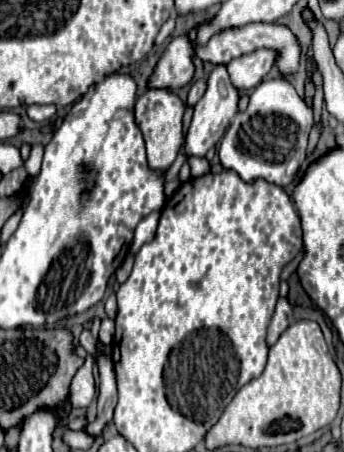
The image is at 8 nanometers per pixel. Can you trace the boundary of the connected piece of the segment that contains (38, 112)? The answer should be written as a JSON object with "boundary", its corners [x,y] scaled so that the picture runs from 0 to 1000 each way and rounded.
{"boundary":[[[90,232],[90,237],[78,237],[78,254],[84,254],[96,268],[142,263],[142,259],[160,254],[160,232]]]}

